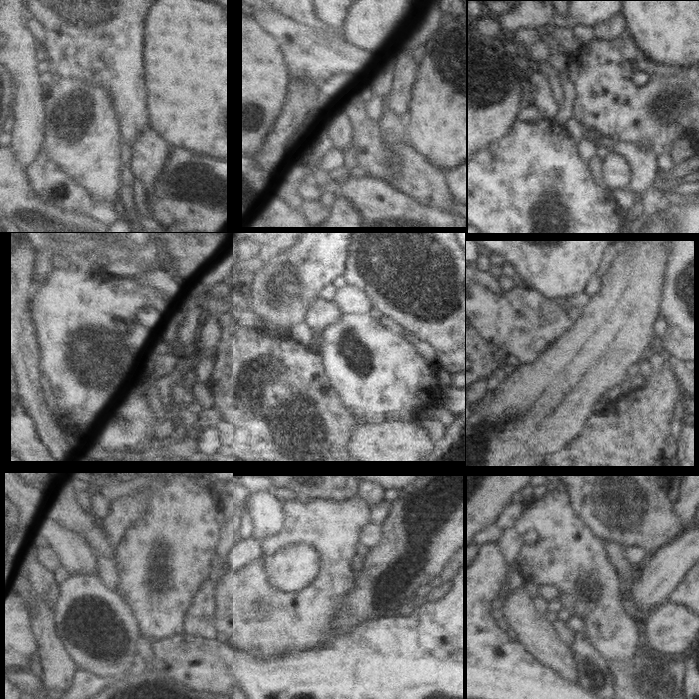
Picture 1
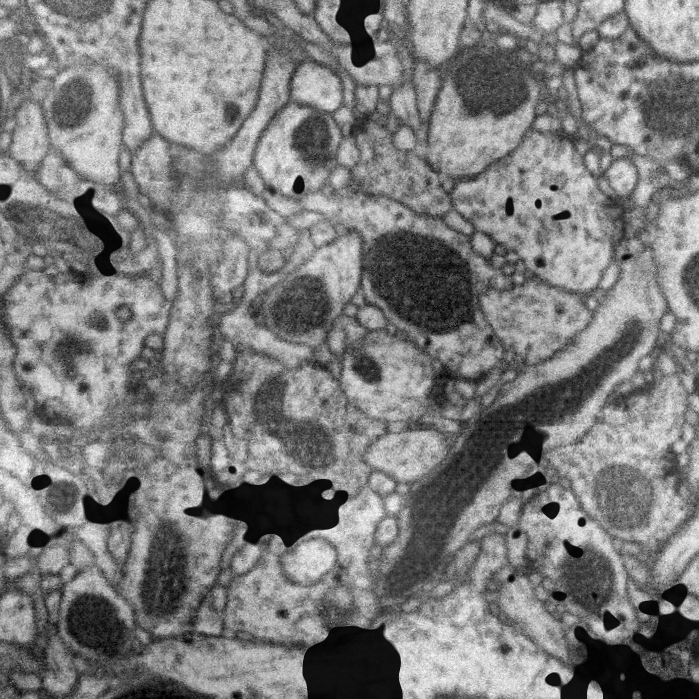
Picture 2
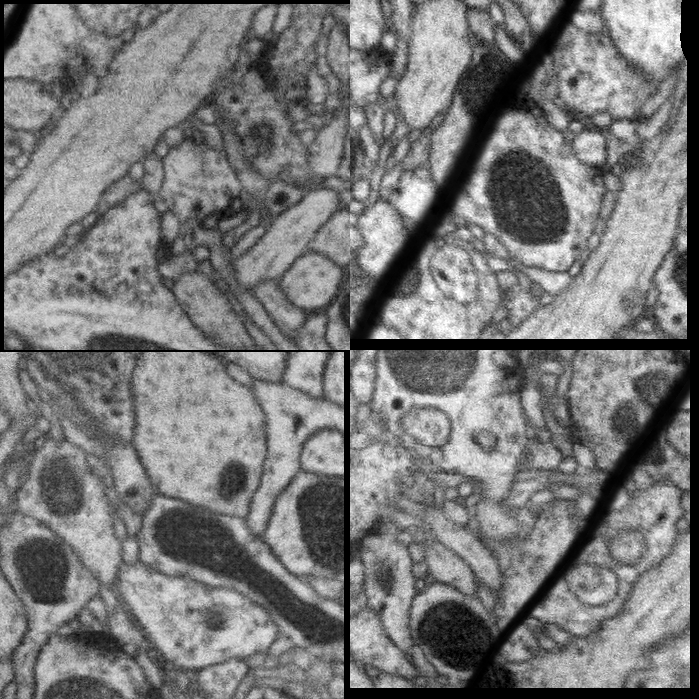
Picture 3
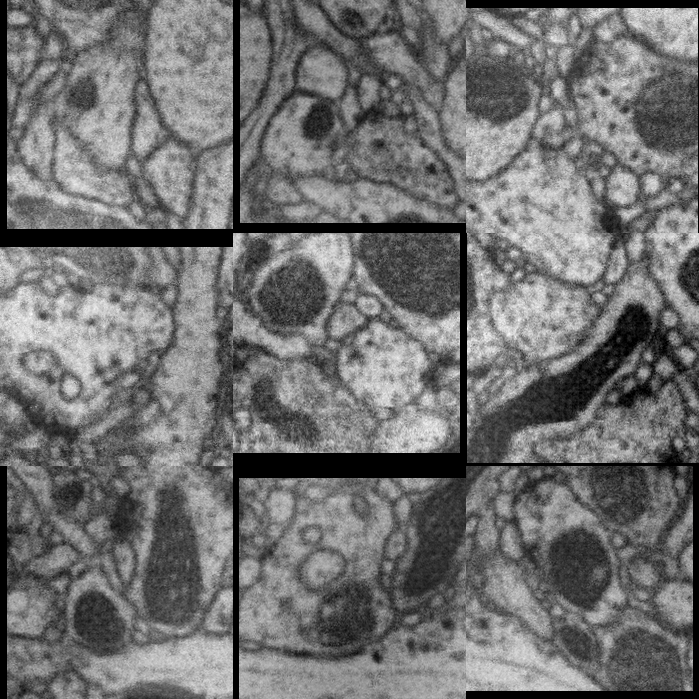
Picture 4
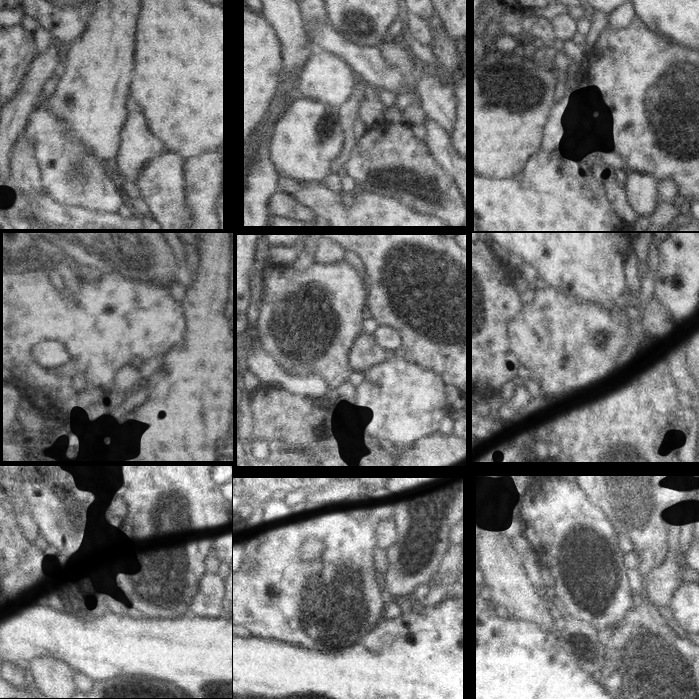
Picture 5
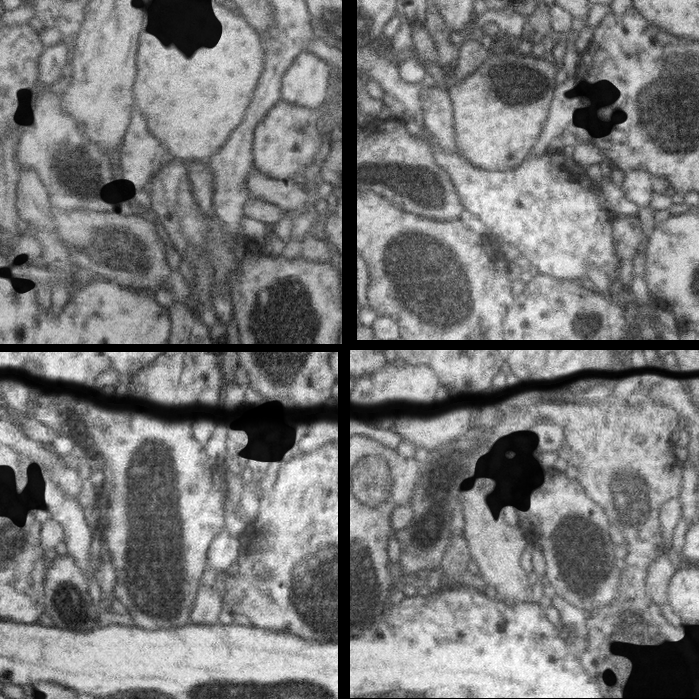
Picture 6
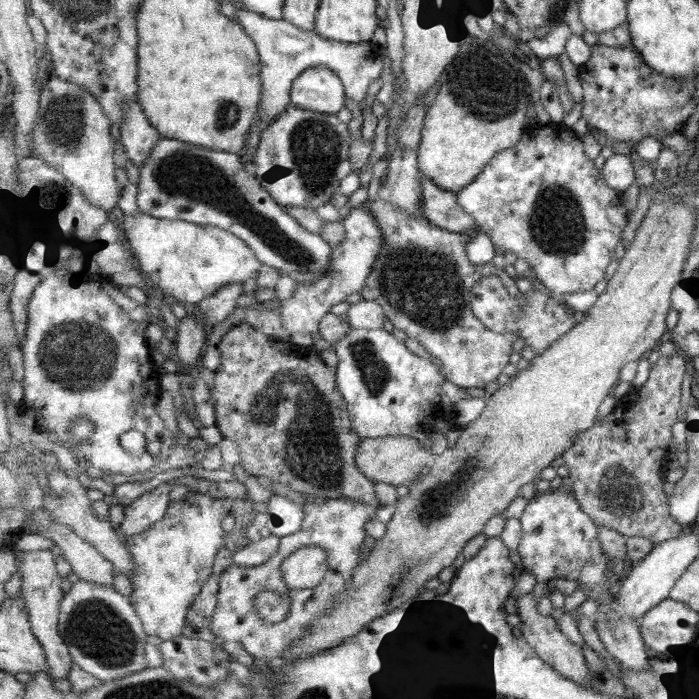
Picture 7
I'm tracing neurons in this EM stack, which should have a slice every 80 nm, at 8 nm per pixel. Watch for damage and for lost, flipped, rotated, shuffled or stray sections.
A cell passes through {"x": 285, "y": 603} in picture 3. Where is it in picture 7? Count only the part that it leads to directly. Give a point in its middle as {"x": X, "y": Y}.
{"x": 186, "y": 182}

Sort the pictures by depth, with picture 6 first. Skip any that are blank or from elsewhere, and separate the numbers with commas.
6, 5, 4, 2, 1, 7, 3

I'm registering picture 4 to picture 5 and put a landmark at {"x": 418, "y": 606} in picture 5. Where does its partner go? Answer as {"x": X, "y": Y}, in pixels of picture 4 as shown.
{"x": 431, "y": 617}

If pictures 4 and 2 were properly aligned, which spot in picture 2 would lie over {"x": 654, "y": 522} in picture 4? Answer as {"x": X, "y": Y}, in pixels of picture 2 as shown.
{"x": 660, "y": 530}

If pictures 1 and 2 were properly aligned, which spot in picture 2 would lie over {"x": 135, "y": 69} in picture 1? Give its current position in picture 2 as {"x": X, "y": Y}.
{"x": 131, "y": 63}

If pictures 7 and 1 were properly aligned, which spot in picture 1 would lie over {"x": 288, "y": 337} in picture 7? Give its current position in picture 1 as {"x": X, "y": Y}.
{"x": 269, "y": 319}

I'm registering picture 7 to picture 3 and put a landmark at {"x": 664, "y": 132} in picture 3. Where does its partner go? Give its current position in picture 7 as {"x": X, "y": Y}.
{"x": 686, "y": 150}

